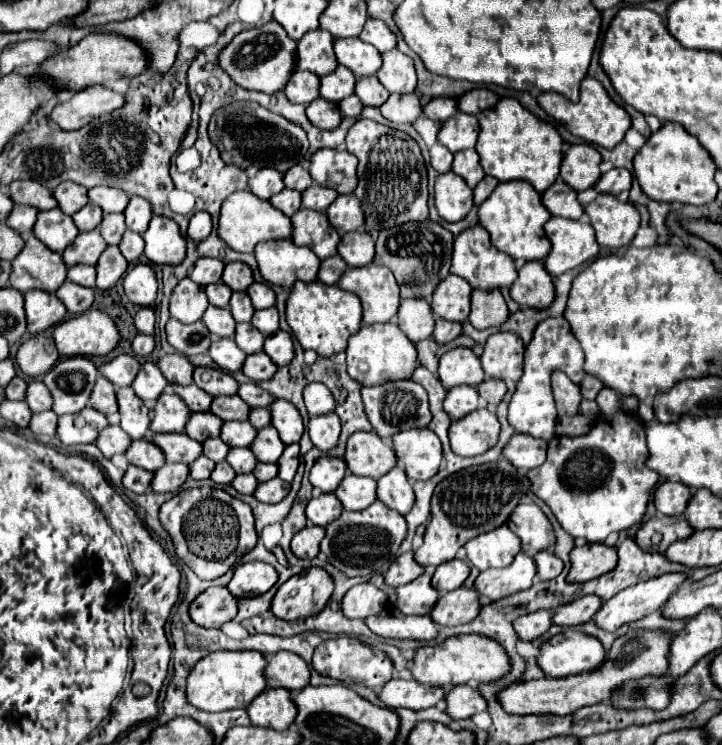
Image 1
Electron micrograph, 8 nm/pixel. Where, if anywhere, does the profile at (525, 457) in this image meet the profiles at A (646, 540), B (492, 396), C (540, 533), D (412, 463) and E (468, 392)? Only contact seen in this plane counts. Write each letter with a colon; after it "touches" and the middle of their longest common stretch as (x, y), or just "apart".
A: apart
B: apart
C: apart
D: apart
E: apart

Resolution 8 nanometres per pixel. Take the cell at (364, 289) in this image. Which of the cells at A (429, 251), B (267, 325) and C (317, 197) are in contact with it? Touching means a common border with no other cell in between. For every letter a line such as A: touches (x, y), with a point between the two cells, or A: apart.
A: touches (393, 276)
B: apart
C: apart

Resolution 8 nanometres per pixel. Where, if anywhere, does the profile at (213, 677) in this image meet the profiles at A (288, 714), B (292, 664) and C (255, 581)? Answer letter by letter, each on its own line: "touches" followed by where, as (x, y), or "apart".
A: touches (255, 697)
B: touches (264, 672)
C: apart

